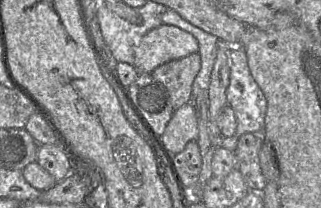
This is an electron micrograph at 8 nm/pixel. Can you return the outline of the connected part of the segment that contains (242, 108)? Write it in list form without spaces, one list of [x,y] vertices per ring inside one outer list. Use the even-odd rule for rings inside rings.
[[[232,46],[229,65],[230,78],[226,98],[227,105],[236,115],[237,128],[231,137],[222,135],[222,146],[234,150],[243,134],[262,134],[267,100],[250,72],[247,55],[242,47]]]

